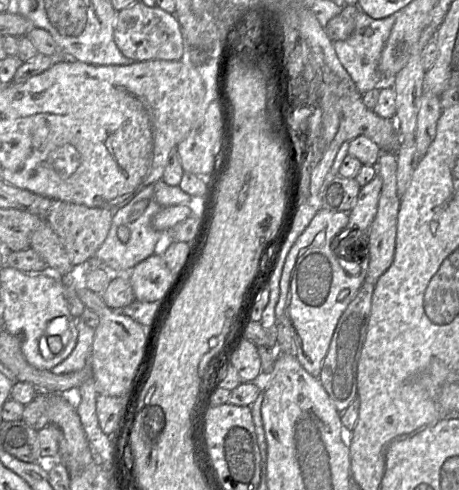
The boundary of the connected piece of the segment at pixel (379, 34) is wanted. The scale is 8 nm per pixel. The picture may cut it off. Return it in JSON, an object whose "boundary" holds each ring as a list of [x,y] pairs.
{"boundary":[[[358,7],[355,29],[352,34],[346,40],[333,42],[333,47],[341,65],[350,75],[357,90],[361,94],[373,88],[378,88],[380,90],[383,87],[392,86],[392,80],[385,80],[382,78],[378,71],[378,63],[395,20],[396,12],[386,18],[373,19]]]}

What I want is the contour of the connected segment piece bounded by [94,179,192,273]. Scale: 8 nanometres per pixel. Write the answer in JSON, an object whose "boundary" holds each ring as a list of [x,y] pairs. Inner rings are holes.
{"boundary":[[[162,179],[148,185],[139,192],[129,203],[113,211],[113,219],[108,235],[94,256],[100,260],[102,266],[112,273],[128,273],[138,263],[157,253],[161,245],[166,242],[165,232],[155,230],[152,226],[153,217],[162,207],[189,203],[191,195],[185,193],[178,186],[170,186]],[[125,226],[129,230],[129,239],[123,242],[118,237],[118,228]]]}

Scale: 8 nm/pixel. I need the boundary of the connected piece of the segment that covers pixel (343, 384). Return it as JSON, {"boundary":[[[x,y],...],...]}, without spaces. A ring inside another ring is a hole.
{"boundary":[[[363,282],[339,318],[328,352],[322,362],[318,378],[339,413],[342,413],[357,396],[358,361],[365,341],[374,287],[372,283]]]}

